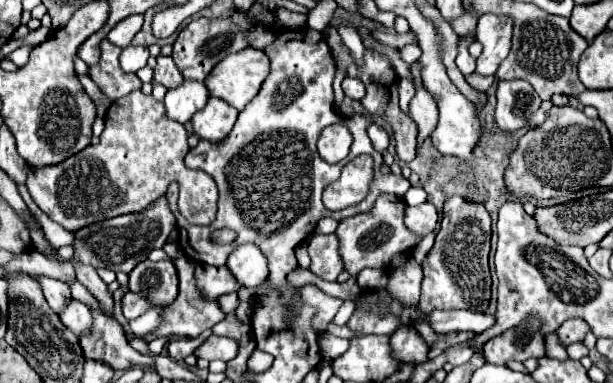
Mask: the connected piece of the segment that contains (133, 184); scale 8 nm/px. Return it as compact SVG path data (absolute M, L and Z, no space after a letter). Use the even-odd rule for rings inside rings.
M136 90L110 104L106 130L98 146L88 146L84 152L64 160L64 164L32 168L28 174L28 192L54 222L68 232L76 232L114 216L142 212L166 194L170 182L178 182L181 214L191 224L208 225L216 218L216 184L208 174L184 166L188 150L186 128L164 116L162 102Z

